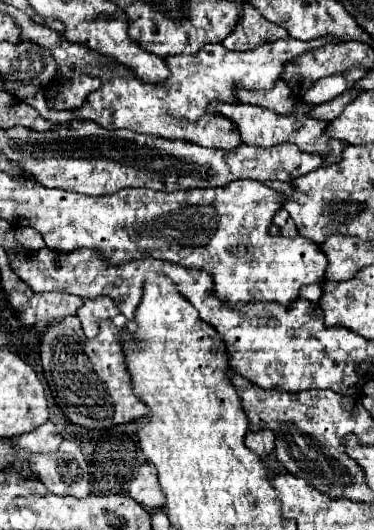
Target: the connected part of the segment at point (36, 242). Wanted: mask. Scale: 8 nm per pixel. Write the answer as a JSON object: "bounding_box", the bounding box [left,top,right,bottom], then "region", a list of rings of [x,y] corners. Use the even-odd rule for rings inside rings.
{"bounding_box":[16,226,44,250],"region":[[[20,226],[16,228],[16,240],[22,248],[28,248],[28,250],[40,250],[44,248],[44,240],[40,236],[38,230],[30,228],[30,226]]]}

